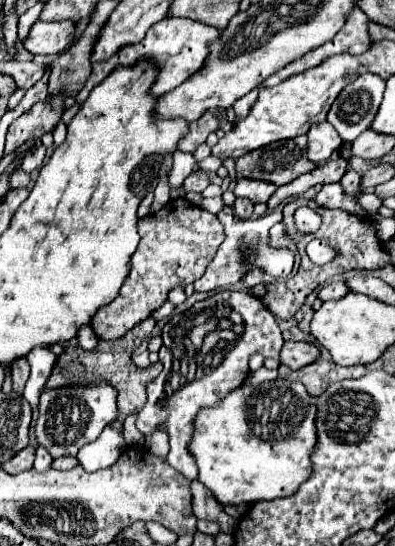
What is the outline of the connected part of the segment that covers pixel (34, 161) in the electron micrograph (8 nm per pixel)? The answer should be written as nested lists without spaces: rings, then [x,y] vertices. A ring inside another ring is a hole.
[[[41,144],[33,154],[29,154],[29,156],[23,158],[23,166],[25,166],[25,170],[29,172],[29,170],[39,168],[39,166],[43,164],[43,158],[45,158],[45,146]]]

